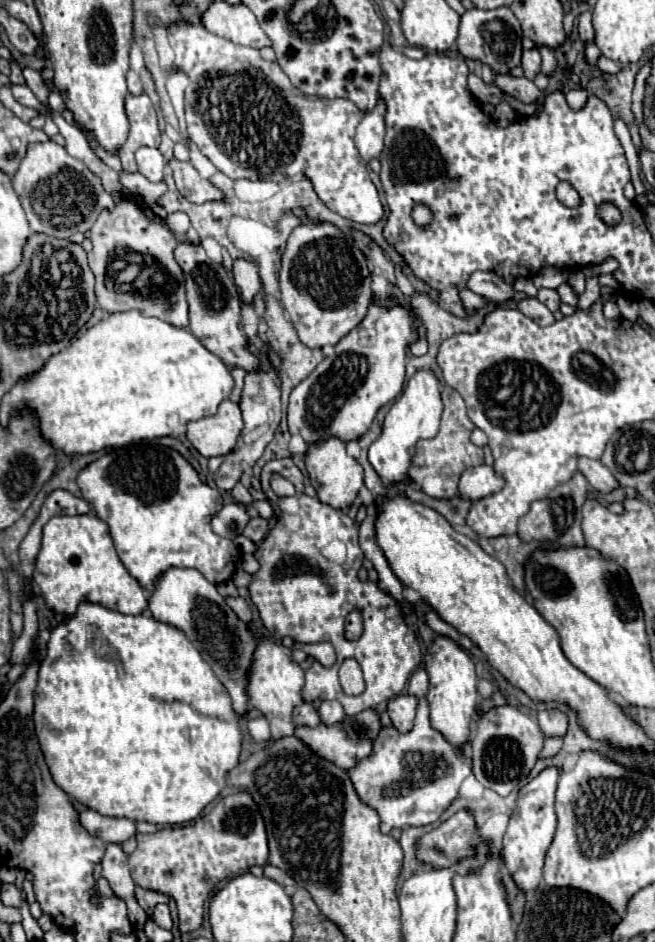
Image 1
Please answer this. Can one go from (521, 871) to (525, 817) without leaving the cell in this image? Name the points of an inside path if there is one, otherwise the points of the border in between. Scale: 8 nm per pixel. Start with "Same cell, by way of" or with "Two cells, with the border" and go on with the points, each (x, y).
Same cell, by way of (527, 878), (534, 860)

